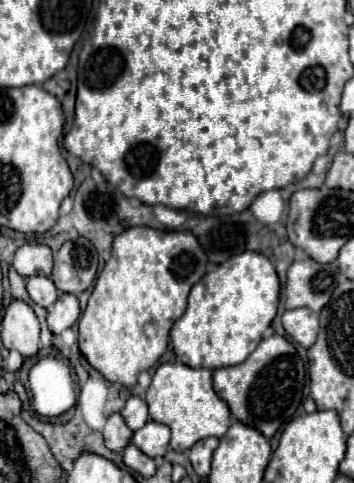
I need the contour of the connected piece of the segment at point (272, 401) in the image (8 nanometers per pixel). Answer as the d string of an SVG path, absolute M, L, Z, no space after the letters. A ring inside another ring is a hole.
M279 335L263 339L241 365L213 371L213 389L229 405L231 415L243 425L263 433L267 439L271 439L275 431L297 413L301 405L303 383L303 361L295 347Z

